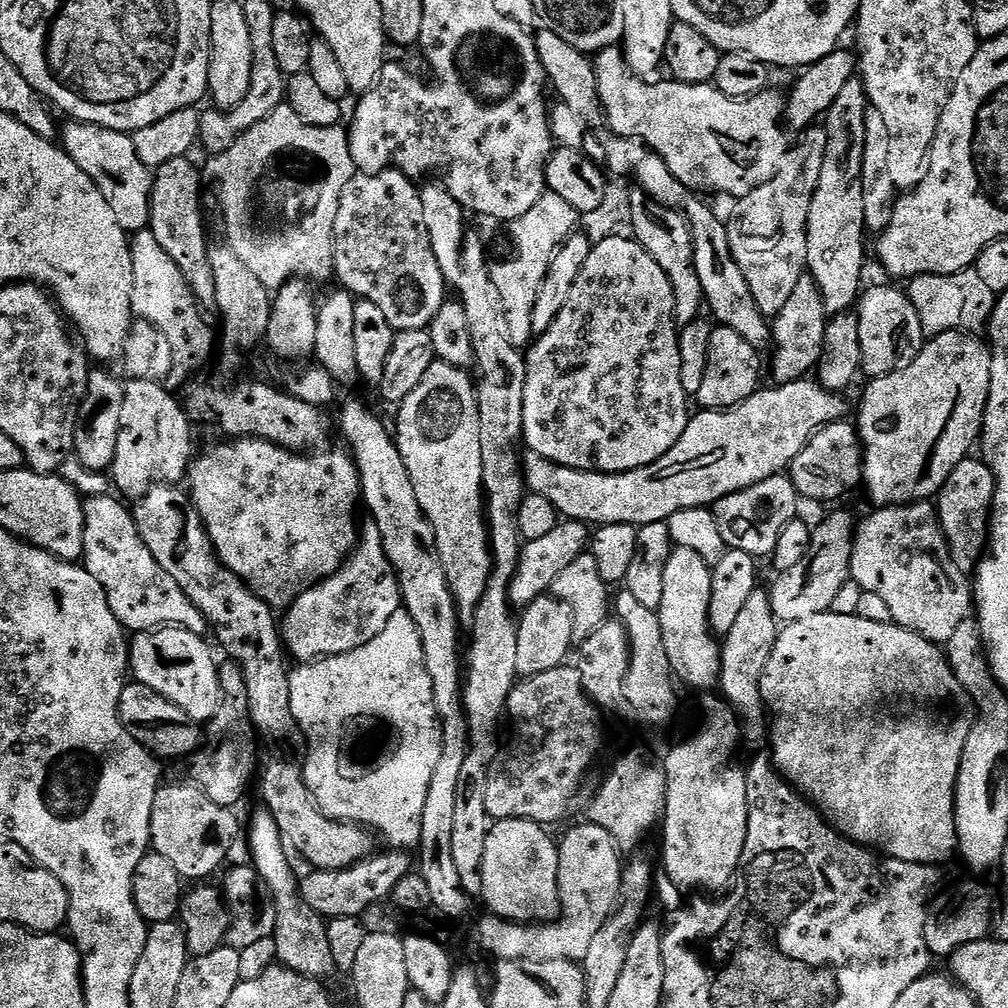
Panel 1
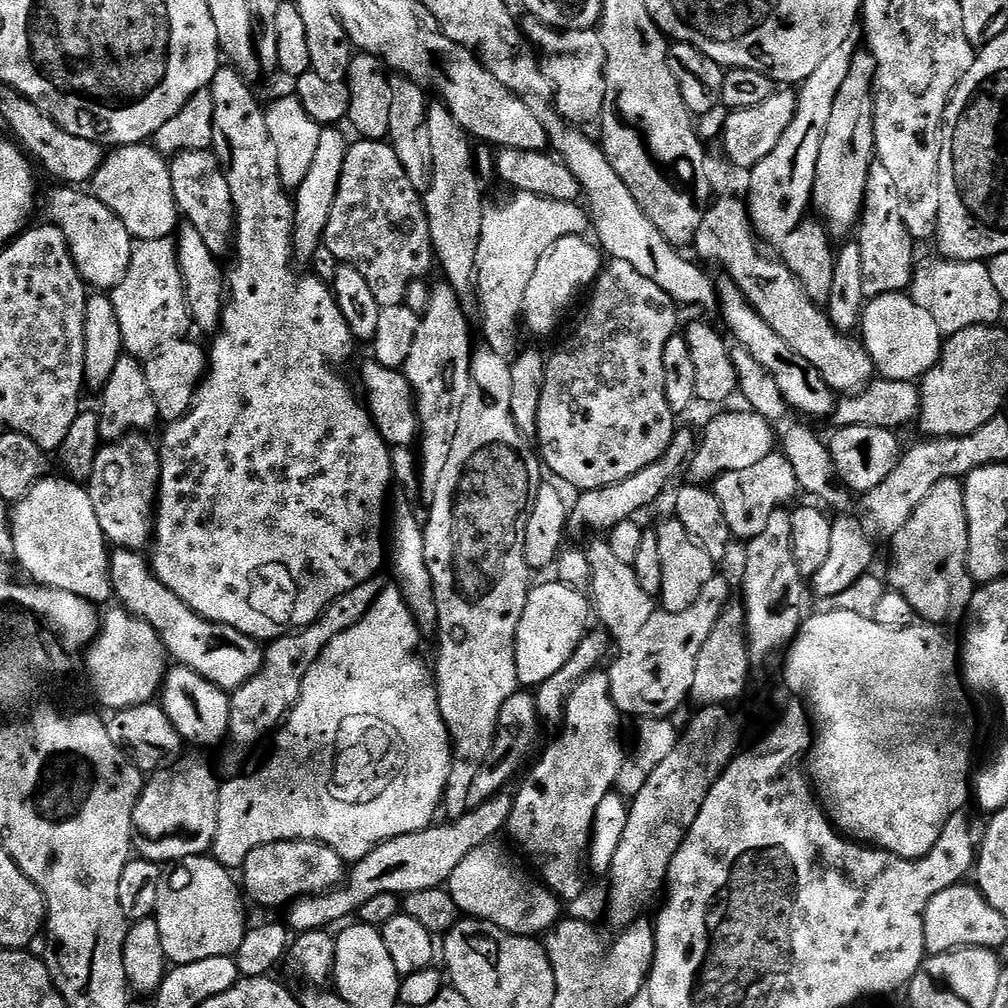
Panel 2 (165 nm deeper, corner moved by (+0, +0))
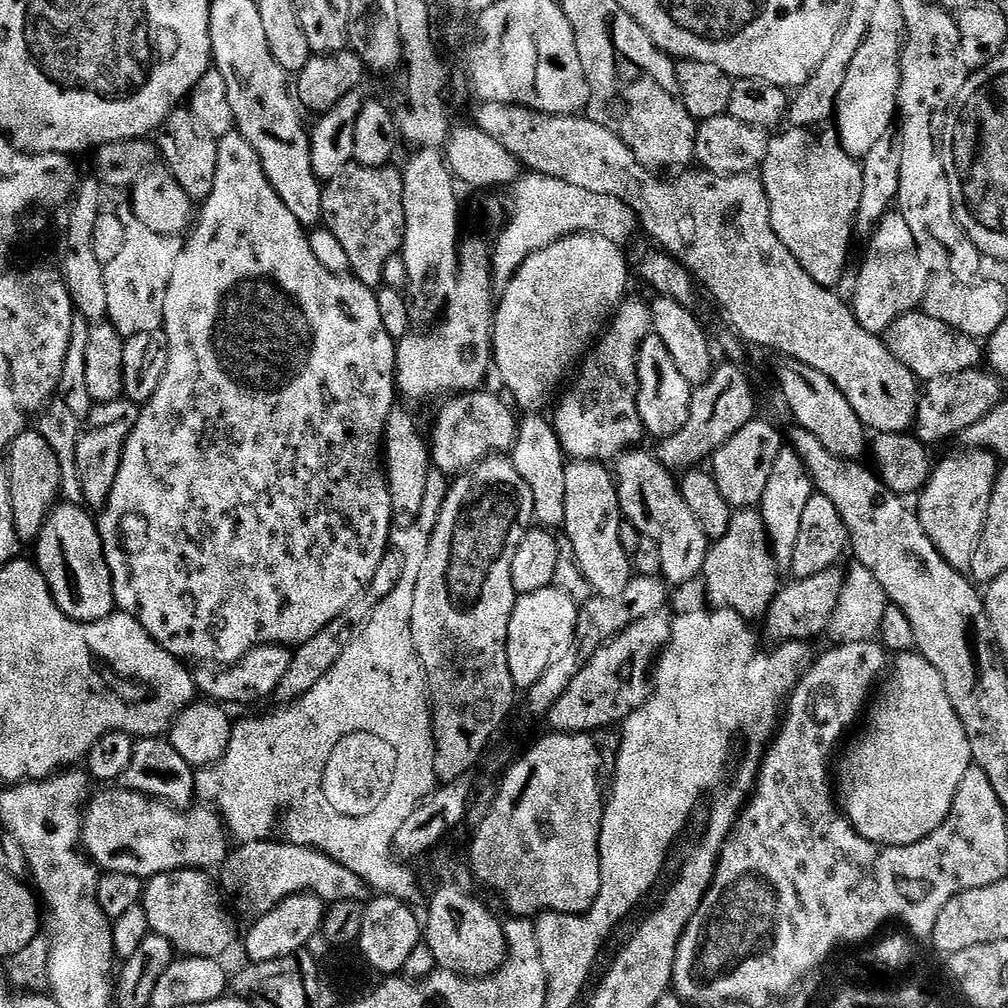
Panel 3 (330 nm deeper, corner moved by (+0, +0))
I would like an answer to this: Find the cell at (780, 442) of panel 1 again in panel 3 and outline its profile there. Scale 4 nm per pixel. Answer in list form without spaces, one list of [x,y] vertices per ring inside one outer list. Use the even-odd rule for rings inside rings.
[[[984,370],[946,374],[942,378],[927,381],[916,402],[916,439],[921,440],[925,446],[933,446],[932,444],[940,444],[951,436],[959,437],[967,428],[974,426],[978,418],[990,414],[990,410],[1000,403],[1000,387],[1001,381]]]

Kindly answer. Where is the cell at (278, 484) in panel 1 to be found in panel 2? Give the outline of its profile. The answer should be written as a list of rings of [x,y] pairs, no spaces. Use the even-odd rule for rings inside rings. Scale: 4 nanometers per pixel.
[[[221,66],[216,72],[216,77],[212,80],[210,91],[214,98],[214,142],[212,148],[219,158],[220,164],[224,167],[226,174],[226,182],[230,182],[230,196],[234,198],[234,210],[236,211],[236,234],[234,237],[234,257],[236,261],[232,264],[232,269],[229,267],[226,272],[226,300],[227,307],[225,307],[220,322],[218,325],[219,331],[215,333],[216,341],[212,344],[212,349],[207,349],[206,355],[210,365],[201,385],[196,389],[196,399],[193,403],[192,409],[186,413],[182,418],[171,421],[167,425],[168,428],[164,432],[164,437],[158,440],[158,447],[160,449],[160,490],[156,498],[156,518],[154,521],[154,539],[150,545],[150,567],[152,572],[158,578],[158,582],[162,582],[162,586],[169,588],[174,594],[178,594],[178,598],[182,598],[182,602],[186,602],[186,606],[190,606],[190,610],[194,610],[203,620],[210,621],[211,624],[225,624],[226,626],[234,626],[234,630],[238,630],[242,634],[251,636],[257,642],[271,642],[280,636],[287,636],[295,633],[297,630],[307,628],[309,624],[315,624],[323,617],[324,611],[330,607],[342,594],[346,594],[346,590],[354,590],[354,586],[358,586],[362,582],[373,579],[374,574],[380,568],[380,563],[385,563],[386,560],[386,536],[380,533],[380,519],[384,516],[384,499],[388,496],[388,483],[393,483],[394,477],[392,475],[392,463],[390,462],[390,445],[380,436],[380,432],[376,429],[376,424],[372,420],[372,416],[367,410],[367,407],[362,403],[361,397],[355,396],[352,393],[352,388],[348,385],[346,377],[340,373],[340,367],[347,362],[352,356],[352,351],[358,347],[358,341],[352,335],[350,326],[346,326],[346,318],[342,318],[342,310],[336,305],[336,298],[332,295],[331,287],[324,283],[313,274],[307,276],[299,276],[296,273],[297,265],[294,263],[294,253],[292,250],[292,217],[294,215],[294,200],[290,195],[289,189],[285,188],[280,180],[280,167],[278,166],[278,146],[274,146],[274,142],[270,138],[270,130],[266,126],[266,118],[264,117],[265,109],[260,108],[260,104],[256,101],[256,96],[252,93],[253,85],[245,80],[235,68],[231,66]]]

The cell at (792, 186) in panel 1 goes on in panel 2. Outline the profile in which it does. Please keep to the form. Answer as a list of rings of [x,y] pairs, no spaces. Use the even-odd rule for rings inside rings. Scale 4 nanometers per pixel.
[[[849,38],[832,51],[810,78],[799,85],[796,92],[796,113],[790,126],[782,138],[778,138],[778,146],[755,164],[750,170],[752,176],[748,180],[748,217],[752,219],[752,230],[761,241],[779,241],[789,236],[801,220],[805,219],[807,208],[812,204],[814,178],[818,170],[818,150],[822,146],[822,134],[826,134],[826,126],[830,123],[830,110],[834,110],[834,98],[838,98],[838,89],[850,74],[850,62],[854,62],[854,54],[858,50],[855,39]]]

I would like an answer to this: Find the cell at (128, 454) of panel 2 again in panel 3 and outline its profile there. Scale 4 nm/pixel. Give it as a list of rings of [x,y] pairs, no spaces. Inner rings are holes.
[[[127,398],[96,404],[79,425],[77,472],[78,478],[81,479],[83,503],[89,509],[100,510],[107,505],[110,490],[114,488],[114,478],[118,476],[118,466],[124,453],[124,444],[140,417],[140,409],[141,405]]]

